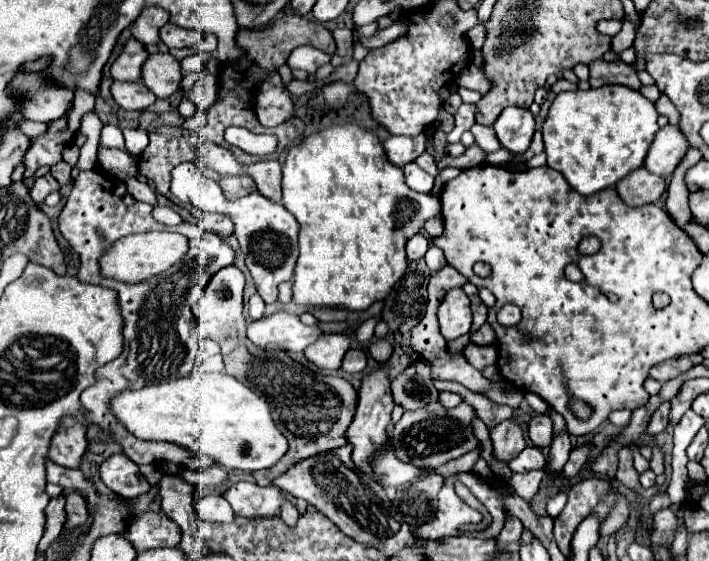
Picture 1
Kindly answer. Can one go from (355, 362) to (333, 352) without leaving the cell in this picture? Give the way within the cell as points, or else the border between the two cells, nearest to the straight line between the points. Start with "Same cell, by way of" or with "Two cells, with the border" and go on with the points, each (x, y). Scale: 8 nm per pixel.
Two cells, with the border (340, 372), (344, 355), (347, 353), (347, 350), (349, 350), (349, 348), (352, 345)

